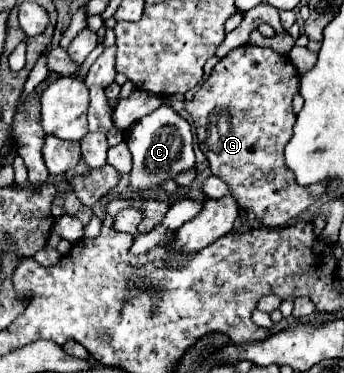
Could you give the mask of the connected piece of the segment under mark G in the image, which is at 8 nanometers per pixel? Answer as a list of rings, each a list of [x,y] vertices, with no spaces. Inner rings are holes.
[[[244,44],[238,46],[234,52],[228,52],[228,56],[214,66],[212,74],[204,80],[200,90],[184,106],[194,120],[200,150],[206,154],[212,174],[222,178],[230,186],[238,206],[246,212],[254,212],[260,224],[264,224],[266,228],[278,228],[288,224],[300,212],[310,208],[326,192],[328,186],[328,182],[322,182],[298,188],[294,176],[284,164],[284,146],[290,140],[292,126],[296,122],[296,114],[292,110],[292,96],[298,92],[298,84],[300,74],[290,62],[290,58],[276,54],[272,48]]]

